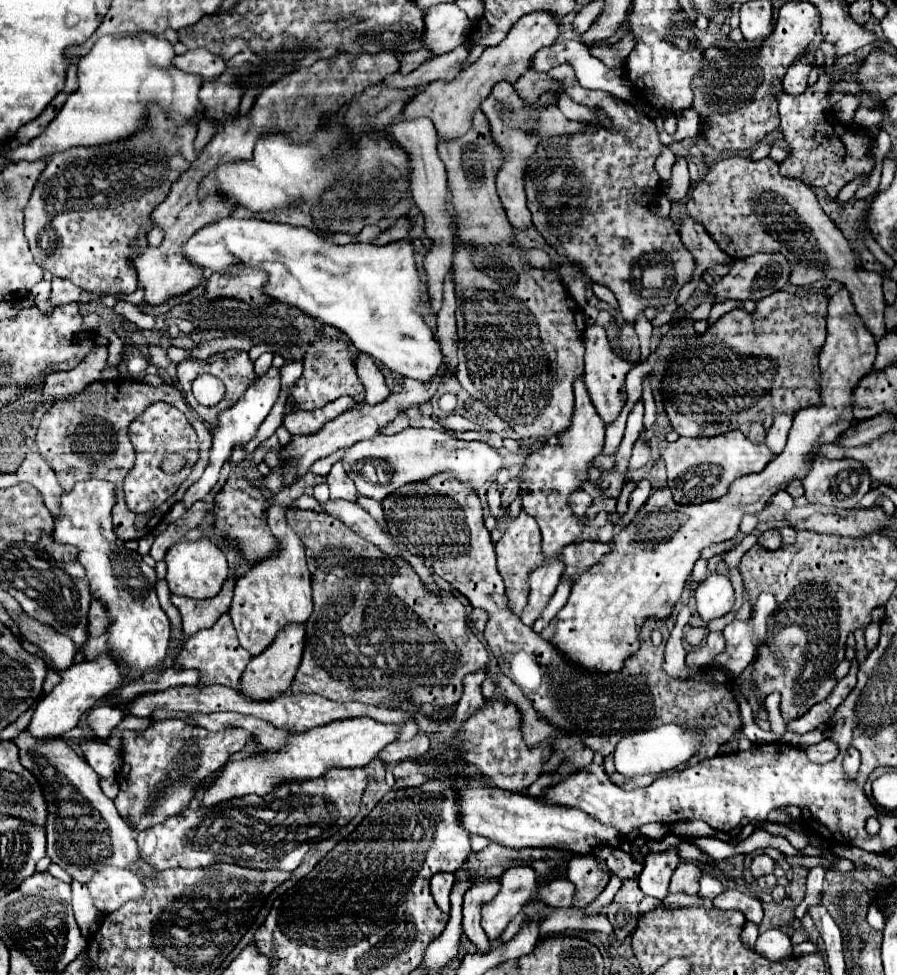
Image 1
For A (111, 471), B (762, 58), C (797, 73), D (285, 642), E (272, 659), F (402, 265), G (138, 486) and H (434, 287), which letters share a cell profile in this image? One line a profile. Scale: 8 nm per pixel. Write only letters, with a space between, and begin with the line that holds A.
A
B
C
D E
F
G
H

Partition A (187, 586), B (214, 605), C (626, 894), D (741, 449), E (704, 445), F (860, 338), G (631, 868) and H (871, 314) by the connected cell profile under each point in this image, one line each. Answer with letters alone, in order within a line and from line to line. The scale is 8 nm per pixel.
A
B
C
D E
F
G
H

